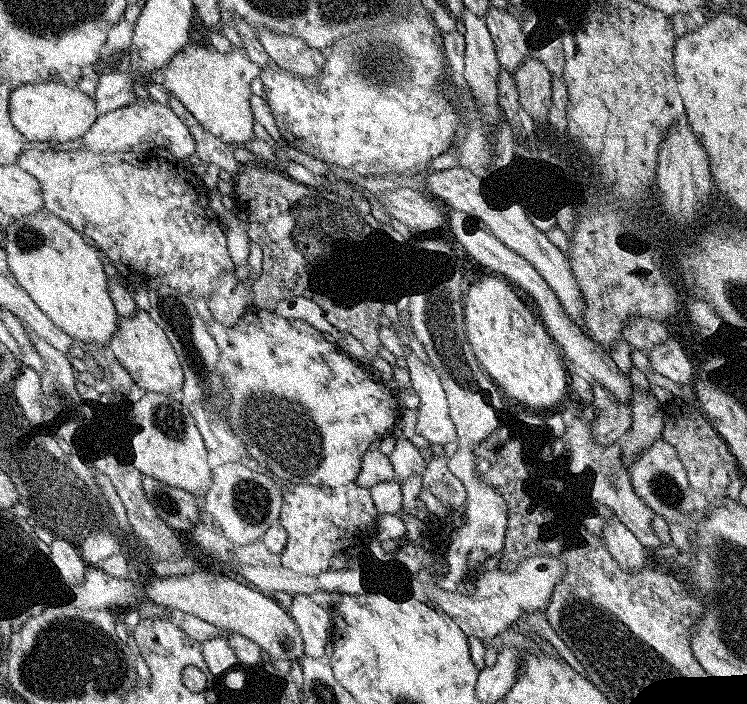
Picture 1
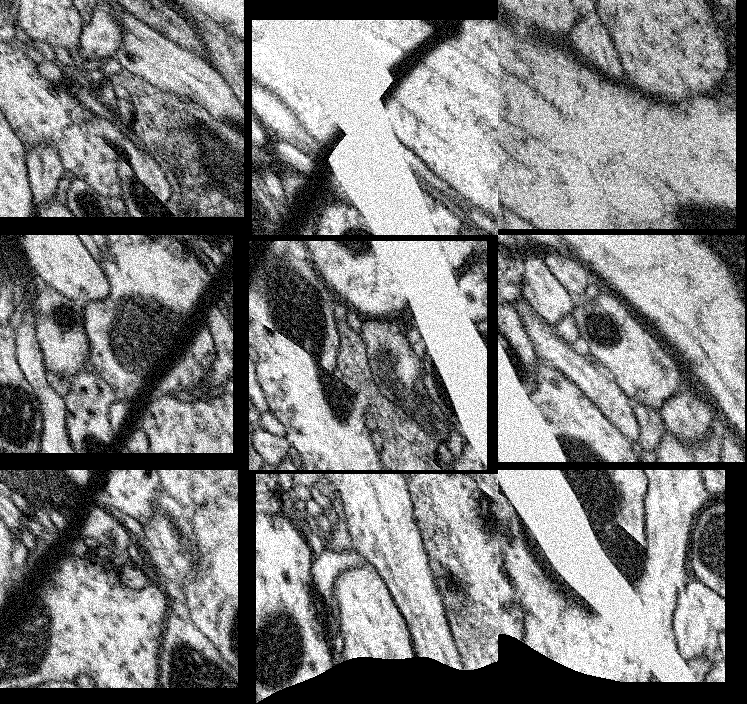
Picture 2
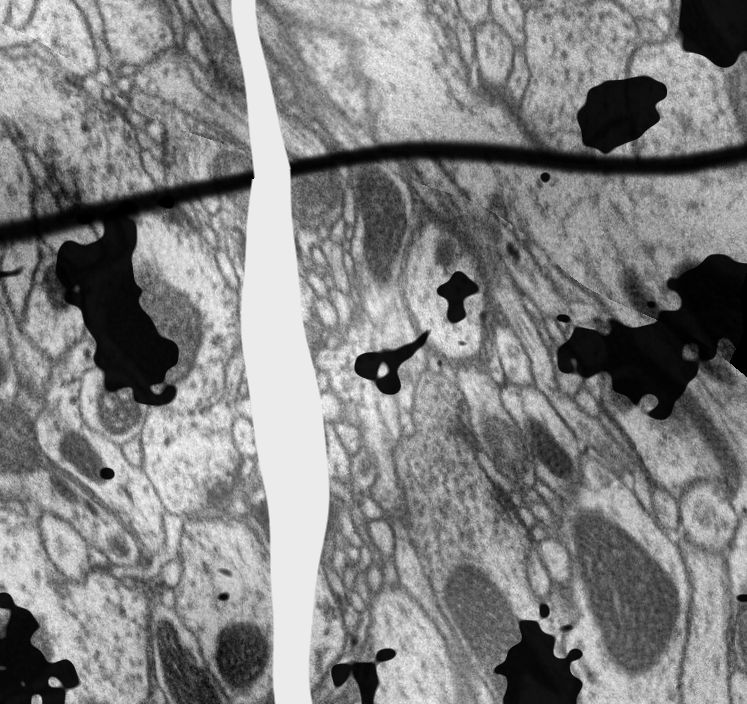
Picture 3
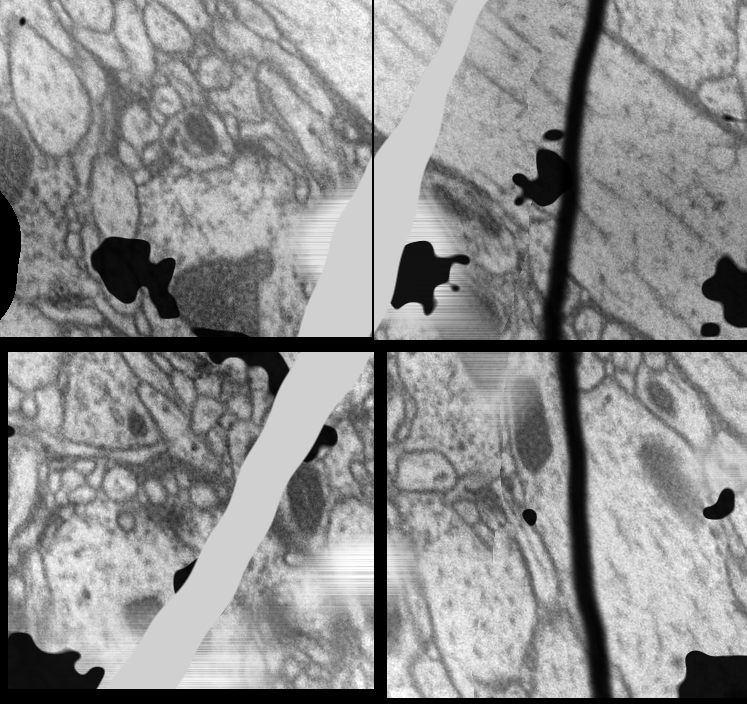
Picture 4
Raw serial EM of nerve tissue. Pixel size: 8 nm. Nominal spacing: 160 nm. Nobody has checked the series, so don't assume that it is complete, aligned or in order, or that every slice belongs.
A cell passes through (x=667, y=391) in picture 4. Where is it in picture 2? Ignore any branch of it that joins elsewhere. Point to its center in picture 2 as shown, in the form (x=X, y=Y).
(x=645, y=372)

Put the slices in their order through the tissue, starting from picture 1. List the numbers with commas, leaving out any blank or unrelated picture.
1, 3, 2, 4

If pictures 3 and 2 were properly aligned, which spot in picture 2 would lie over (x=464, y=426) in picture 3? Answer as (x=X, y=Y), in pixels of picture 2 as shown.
(x=383, y=398)

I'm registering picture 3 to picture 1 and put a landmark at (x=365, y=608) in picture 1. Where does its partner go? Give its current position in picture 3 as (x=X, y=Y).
(x=208, y=547)

